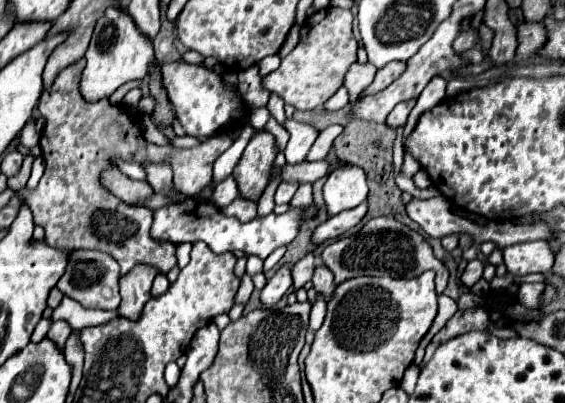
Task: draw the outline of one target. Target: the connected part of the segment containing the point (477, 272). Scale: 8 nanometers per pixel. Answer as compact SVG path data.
M475 259L469 262L461 276L462 282L468 288L471 288L476 282L482 278L484 263Z

